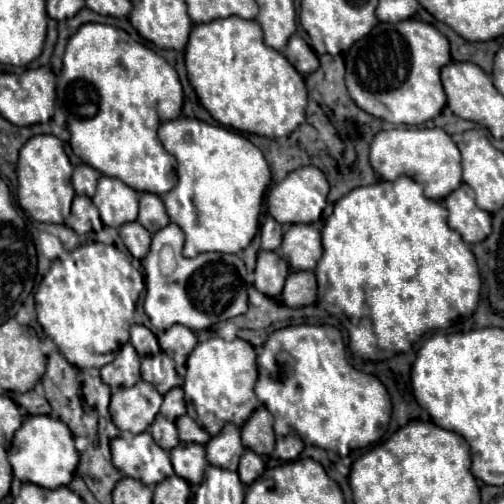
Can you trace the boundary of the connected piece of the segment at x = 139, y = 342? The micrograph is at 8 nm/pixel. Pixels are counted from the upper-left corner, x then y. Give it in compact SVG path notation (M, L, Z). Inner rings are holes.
M136 324L130 328L130 344L140 356L156 356L156 352L160 352L156 336L146 326Z

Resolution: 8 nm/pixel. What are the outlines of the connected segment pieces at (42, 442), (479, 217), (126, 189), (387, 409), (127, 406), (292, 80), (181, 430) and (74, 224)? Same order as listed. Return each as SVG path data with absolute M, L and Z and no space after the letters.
M26 416L18 432L14 434L12 448L8 450L8 460L12 464L14 476L20 482L30 482L42 488L68 486L74 478L78 452L74 448L74 438L68 426L52 416Z
M462 184L448 198L444 198L444 206L448 210L448 226L456 230L464 242L476 244L490 234L492 218L476 206L474 192L468 184Z
M102 176L92 202L96 204L102 222L112 228L134 222L138 216L138 194L118 178Z
M300 324L276 330L274 334L270 334L268 342L260 348L258 372L260 374L254 392L278 420L278 424L274 426L276 434L298 434L302 436L305 445L307 442L312 443L318 448L332 450L344 456L350 454L350 450L366 448L378 442L388 428L392 404L386 388L376 376L352 368L352 364L346 360L342 334L334 326Z
M138 382L132 388L118 388L112 394L110 414L112 414L114 424L120 430L126 430L126 432L132 432L132 434L140 434L140 432L148 430L148 426L156 418L156 414L160 410L160 404L162 404L162 396L156 392L156 388L152 384L148 384L148 382Z
M230 16L196 24L186 46L186 70L202 106L222 126L280 138L304 122L308 100L304 78L280 52L264 44L260 24L254 20Z
M188 414L180 416L180 420L176 420L176 428L178 428L178 436L182 442L206 444L210 440L208 432L204 432L204 428L200 428Z
M76 196L72 202L72 216L66 220L66 226L70 226L76 234L88 234L92 230L88 206L90 206L88 196Z

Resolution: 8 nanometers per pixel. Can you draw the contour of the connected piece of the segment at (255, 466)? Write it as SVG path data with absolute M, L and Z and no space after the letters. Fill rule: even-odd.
M246 450L244 456L240 458L240 466L238 466L238 476L244 484L252 484L258 476L262 476L264 472L264 462L262 458L252 452L252 450Z

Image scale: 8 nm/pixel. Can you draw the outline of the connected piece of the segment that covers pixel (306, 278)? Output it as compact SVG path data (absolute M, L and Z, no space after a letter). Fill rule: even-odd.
M292 272L282 290L282 302L290 308L304 308L316 302L314 272Z

